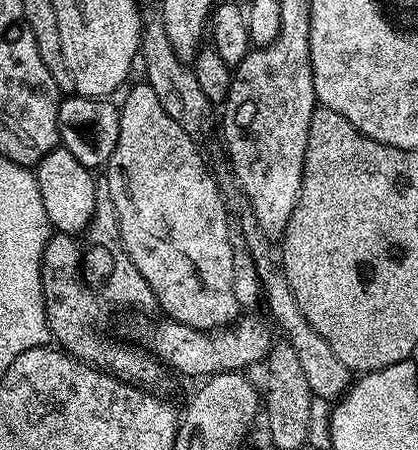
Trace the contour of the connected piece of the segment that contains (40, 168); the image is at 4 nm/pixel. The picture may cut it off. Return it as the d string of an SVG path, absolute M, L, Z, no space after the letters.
M58 145L37 163L35 174L39 197L43 197L43 209L47 209L50 228L62 235L79 235L86 231L95 213L98 180L93 179L94 172L83 166L75 153L71 153L63 145Z

